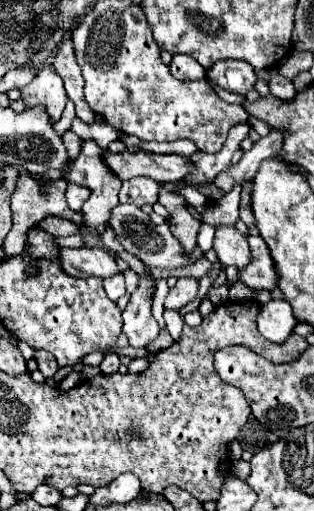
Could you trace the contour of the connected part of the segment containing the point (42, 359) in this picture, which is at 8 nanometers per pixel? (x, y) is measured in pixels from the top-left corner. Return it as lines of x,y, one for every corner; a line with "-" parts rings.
38,350
36,352
36,362
38,362
38,368
40,372
44,374
44,378
52,378
56,372
58,372
58,364
56,364
56,358
44,350

